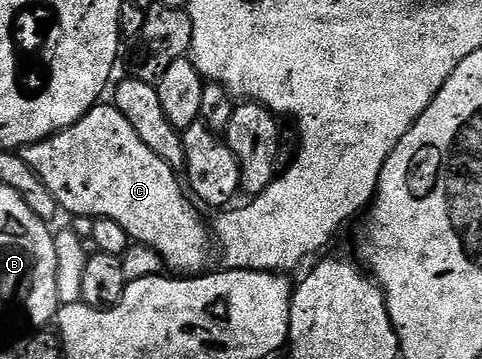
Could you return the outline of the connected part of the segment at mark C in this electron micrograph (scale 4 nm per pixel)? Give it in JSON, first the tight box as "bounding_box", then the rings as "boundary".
{"bounding_box":[20,104,212,276],"boundary":[[[99,104],[92,107],[85,116],[80,120],[76,120],[76,124],[59,130],[57,134],[52,135],[50,138],[45,138],[39,142],[34,142],[30,146],[22,147],[20,153],[24,161],[32,168],[32,172],[36,172],[36,176],[40,176],[44,188],[48,188],[48,192],[52,192],[52,196],[57,200],[59,207],[65,213],[67,210],[70,216],[77,216],[79,218],[116,220],[116,224],[120,224],[120,228],[124,228],[124,232],[128,232],[130,239],[137,243],[137,245],[146,246],[148,249],[154,250],[164,263],[165,269],[170,269],[167,271],[173,272],[175,275],[197,276],[207,269],[206,261],[210,258],[210,246],[212,250],[212,234],[208,226],[202,223],[201,216],[198,215],[199,207],[188,197],[187,191],[184,189],[183,183],[180,181],[176,171],[168,164],[164,164],[164,160],[160,160],[160,156],[156,156],[156,152],[152,152],[152,148],[148,148],[148,144],[144,144],[144,140],[140,140],[140,136],[136,136],[136,128],[132,128],[132,124],[128,124],[128,120],[112,104],[106,104],[106,106],[105,104]]]}

